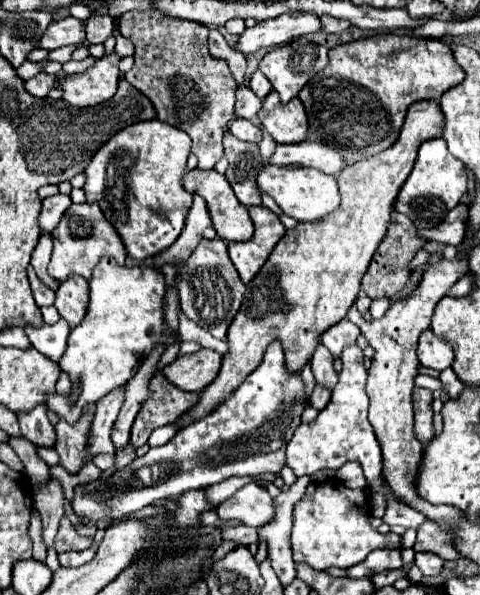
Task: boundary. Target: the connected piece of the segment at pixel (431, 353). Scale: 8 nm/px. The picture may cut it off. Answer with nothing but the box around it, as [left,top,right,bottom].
[417,328,453,370]

